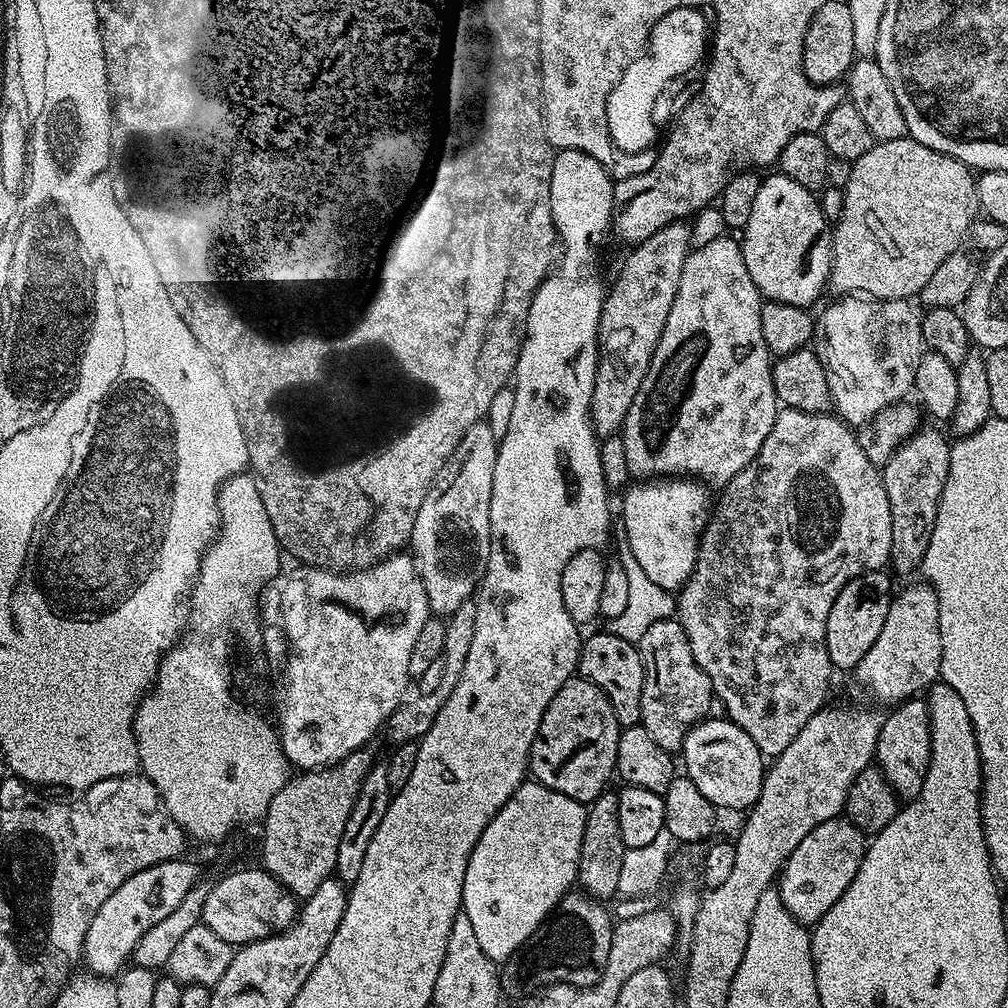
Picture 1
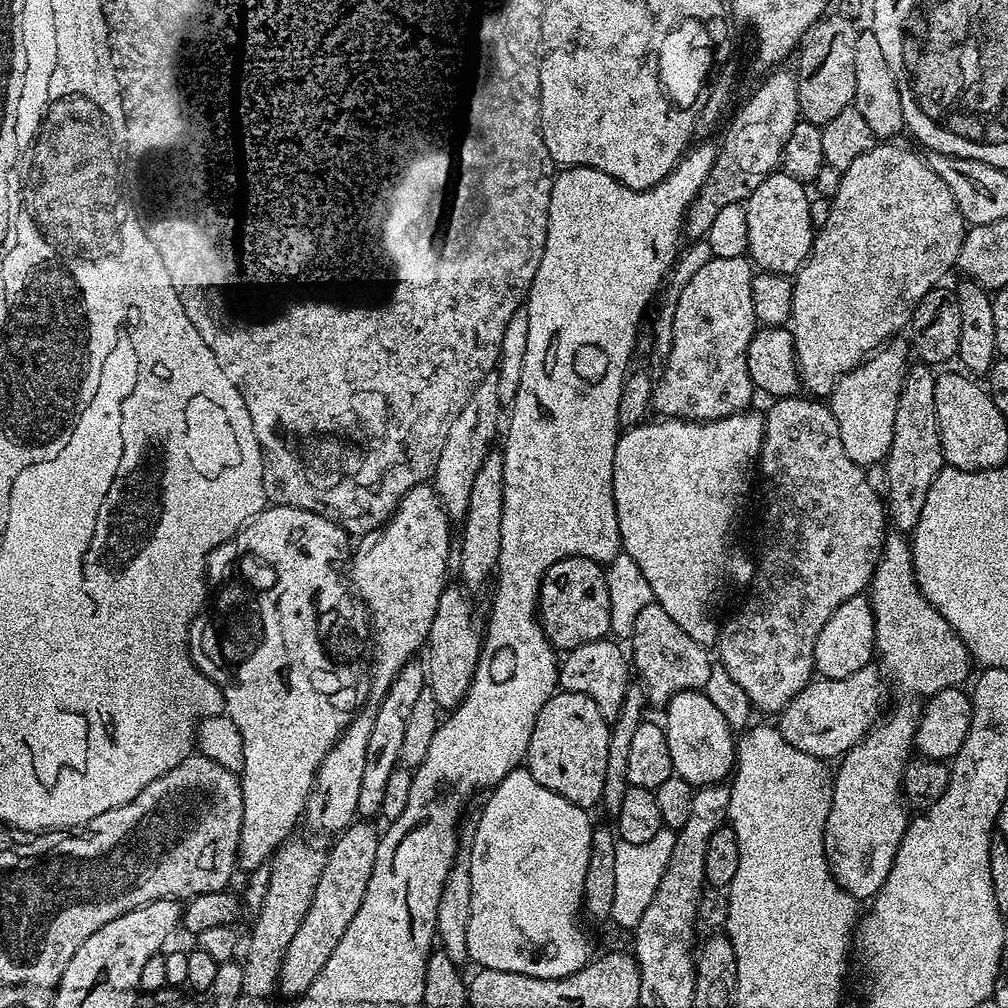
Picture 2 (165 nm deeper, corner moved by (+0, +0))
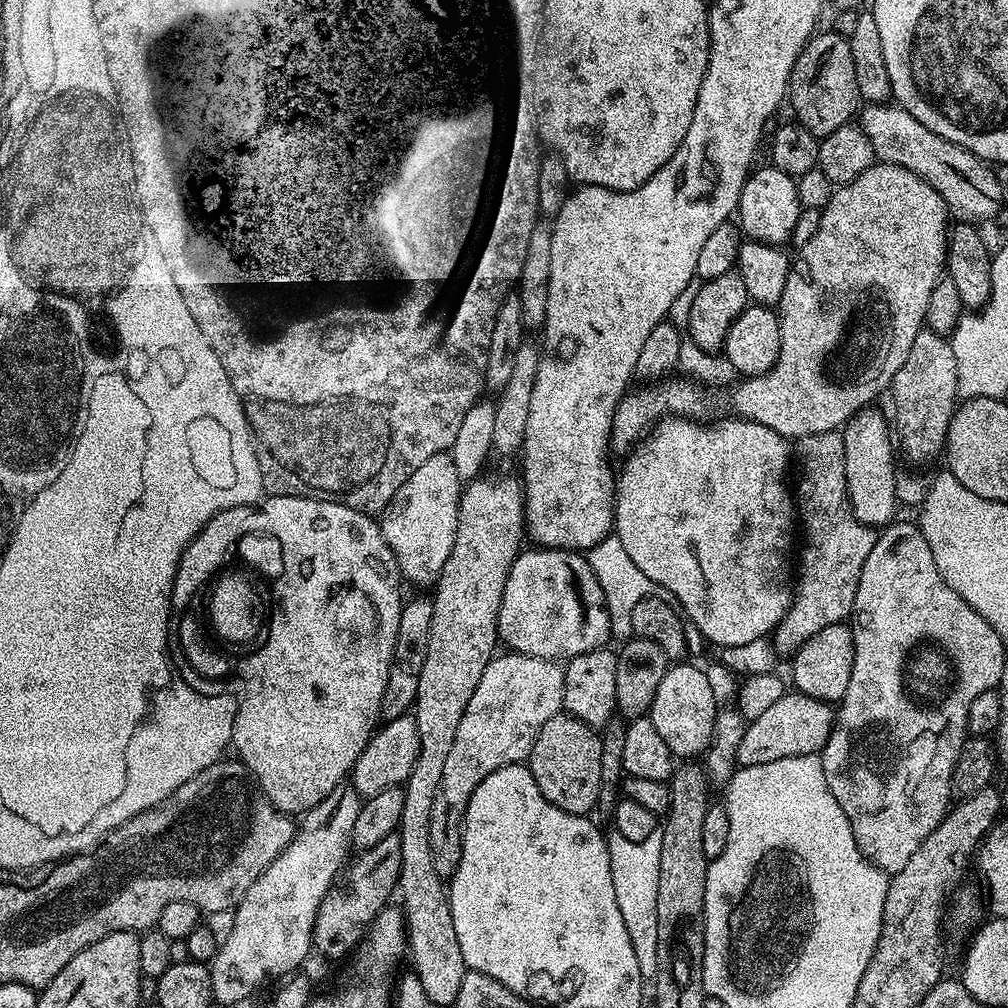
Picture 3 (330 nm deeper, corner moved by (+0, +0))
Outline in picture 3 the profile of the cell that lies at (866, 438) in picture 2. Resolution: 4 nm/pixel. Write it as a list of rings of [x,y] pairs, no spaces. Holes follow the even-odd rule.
[[[872,406],[863,408],[842,429],[846,446],[846,490],[848,501],[852,503],[852,513],[856,515],[858,522],[869,526],[887,526],[893,523],[897,515],[896,508],[898,509],[896,499],[898,452],[894,447],[894,436],[890,431],[889,421],[887,424],[883,414],[875,412],[874,409]]]

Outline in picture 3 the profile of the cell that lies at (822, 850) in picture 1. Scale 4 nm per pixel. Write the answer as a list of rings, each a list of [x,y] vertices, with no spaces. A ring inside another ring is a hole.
[[[897,519],[895,522],[881,527],[879,529],[876,541],[874,542],[874,550],[870,550],[870,555],[866,557],[866,566],[862,566],[862,578],[858,578],[858,594],[854,594],[854,606],[850,617],[850,627],[854,634],[854,670],[850,670],[850,682],[846,685],[846,694],[838,701],[838,707],[834,712],[834,723],[832,725],[832,733],[826,742],[824,751],[819,753],[820,765],[826,774],[826,786],[830,786],[830,794],[834,794],[834,798],[838,798],[838,806],[842,806],[842,810],[846,814],[846,818],[852,827],[854,834],[854,842],[858,842],[858,850],[864,855],[874,866],[878,866],[886,873],[897,872],[902,870],[902,866],[906,866],[906,862],[910,862],[910,854],[914,854],[914,850],[918,850],[918,846],[922,846],[922,842],[926,842],[926,838],[934,831],[942,822],[942,818],[948,813],[950,801],[953,799],[952,794],[952,775],[954,774],[954,762],[958,762],[960,751],[964,749],[965,740],[969,739],[968,731],[968,715],[970,714],[970,706],[974,706],[974,698],[978,698],[978,694],[983,692],[991,692],[997,687],[1002,678],[1002,670],[1006,666],[1004,660],[1004,648],[1006,642],[994,630],[994,626],[990,626],[990,622],[986,622],[986,618],[982,618],[982,614],[978,614],[978,610],[974,610],[966,601],[963,600],[958,593],[950,590],[948,583],[942,578],[942,574],[938,570],[938,566],[934,562],[934,554],[930,550],[930,542],[926,542],[926,538],[922,534],[919,523],[912,522],[907,524],[906,521]]]

